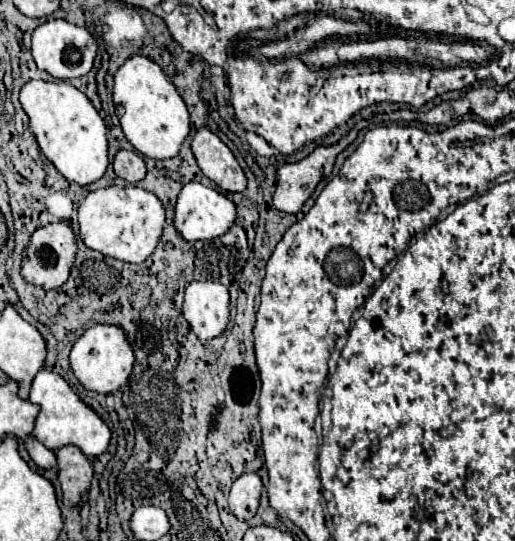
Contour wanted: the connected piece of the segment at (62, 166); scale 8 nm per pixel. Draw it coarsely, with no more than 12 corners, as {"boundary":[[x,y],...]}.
{"boundary":[[28,80],[20,104],[68,182],[108,168],[106,126],[68,82]]}

